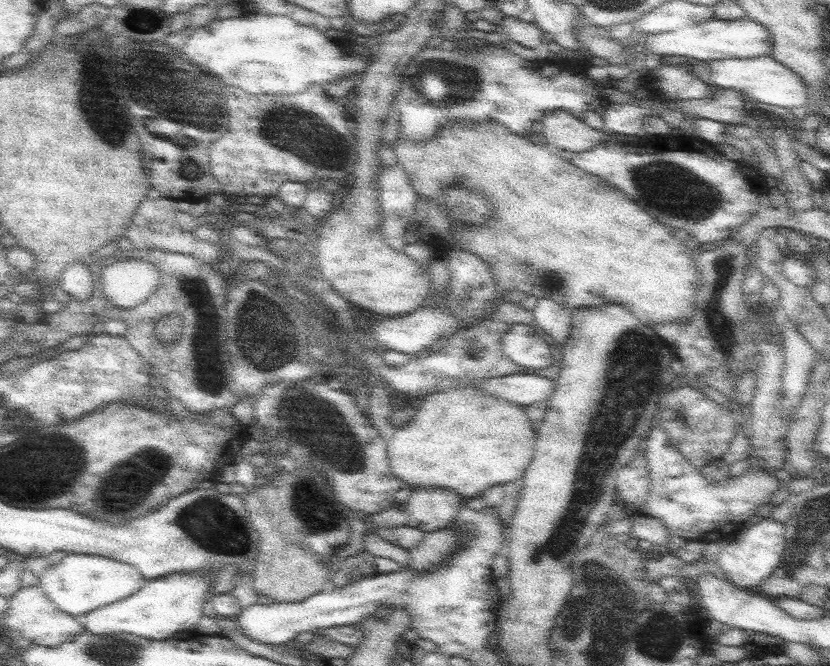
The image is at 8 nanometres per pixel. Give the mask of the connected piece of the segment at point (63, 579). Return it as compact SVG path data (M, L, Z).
M70 554L59 564L48 566L48 572L38 577L38 586L46 592L46 596L68 614L88 614L125 600L146 587L148 582L136 566L92 554Z

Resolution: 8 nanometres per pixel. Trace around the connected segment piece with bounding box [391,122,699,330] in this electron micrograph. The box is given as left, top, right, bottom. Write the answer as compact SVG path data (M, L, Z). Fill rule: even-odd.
M448 122L436 133L421 141L393 136L392 145L399 164L412 180L420 200L437 200L439 208L452 220L448 228L453 242L462 252L479 256L489 264L496 286L502 292L520 290L538 298L550 298L567 309L621 304L644 324L656 326L670 321L683 323L692 314L699 270L695 265L697 249L686 247L674 239L674 230L646 212L622 190L599 176L564 160L548 144L533 142L530 136L514 134L498 122ZM460 182L462 188L482 194L491 204L494 216L484 226L466 226L448 214L445 205L446 188Z

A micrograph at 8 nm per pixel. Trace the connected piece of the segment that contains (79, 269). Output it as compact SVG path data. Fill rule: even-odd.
M73 262L62 273L61 287L74 300L86 302L92 296L96 281L92 274L90 264Z

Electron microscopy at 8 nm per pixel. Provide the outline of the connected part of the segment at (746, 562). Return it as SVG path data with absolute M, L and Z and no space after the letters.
M763 514L761 522L755 523L749 530L746 530L738 540L729 543L725 542L722 545L722 551L719 553L719 564L720 567L722 567L722 571L724 571L724 575L726 575L725 578L727 578L733 586L748 593L761 594L756 593L756 589L760 589L762 583L764 583L764 581L778 569L778 565L782 563L784 550L786 548L785 545L784 523L776 522L776 520L772 520L772 518L768 518Z

